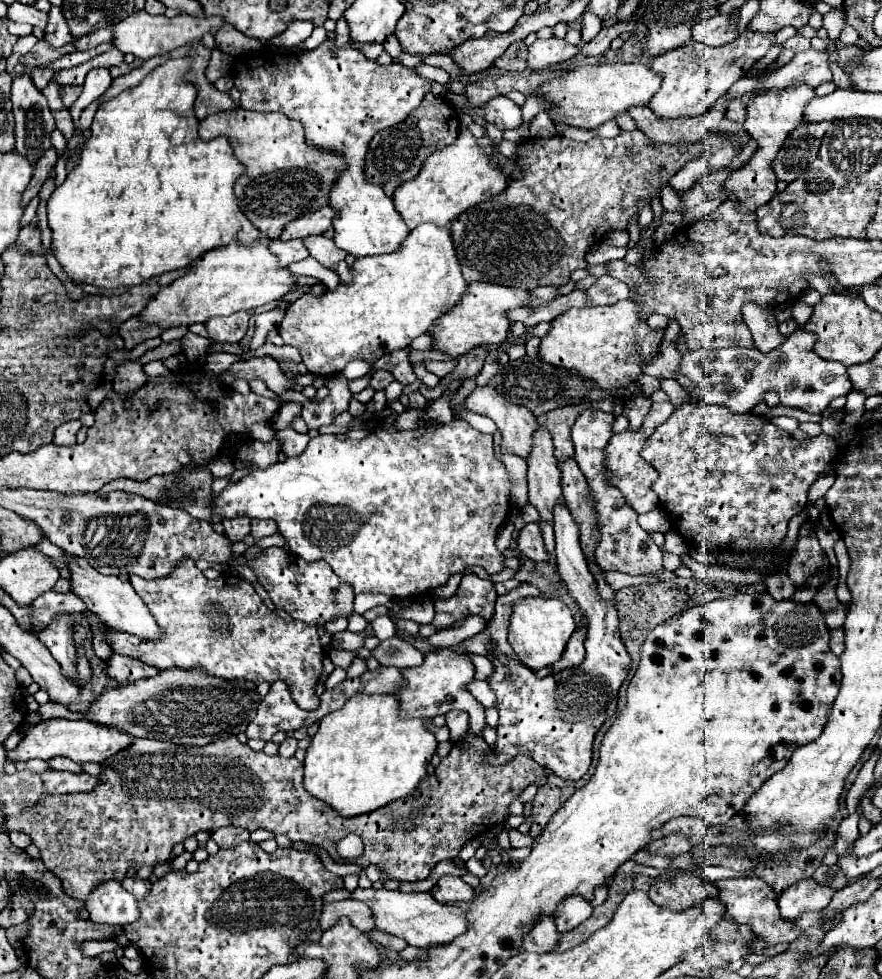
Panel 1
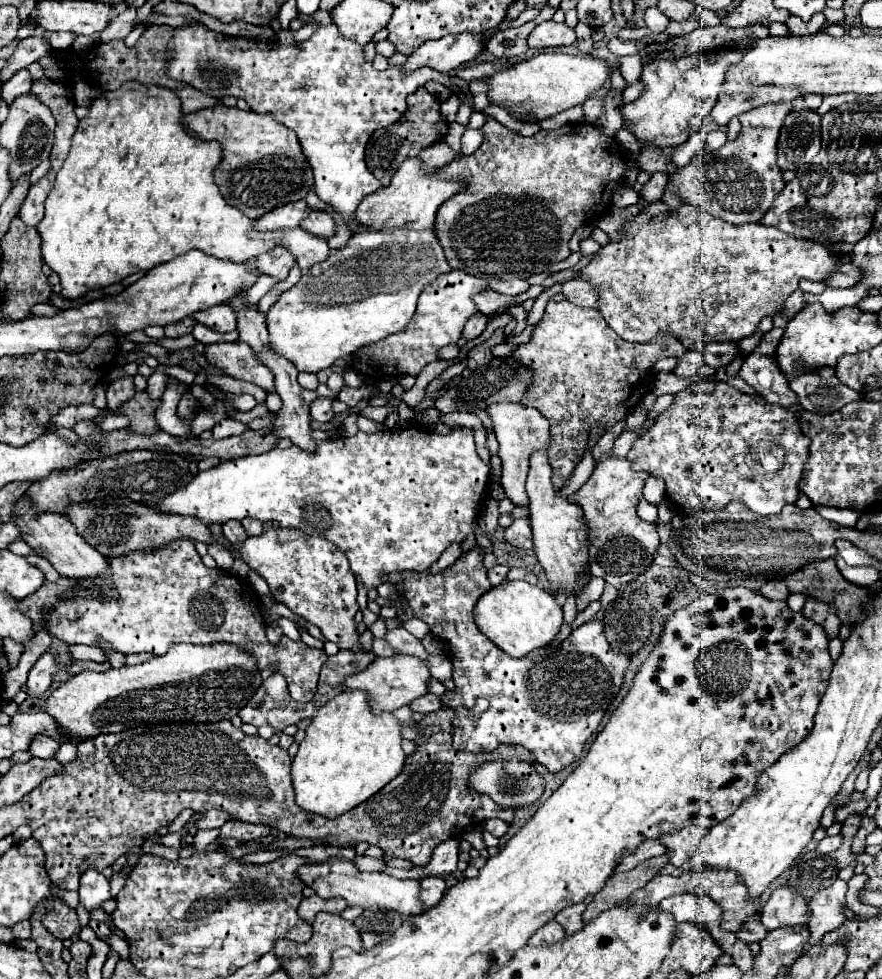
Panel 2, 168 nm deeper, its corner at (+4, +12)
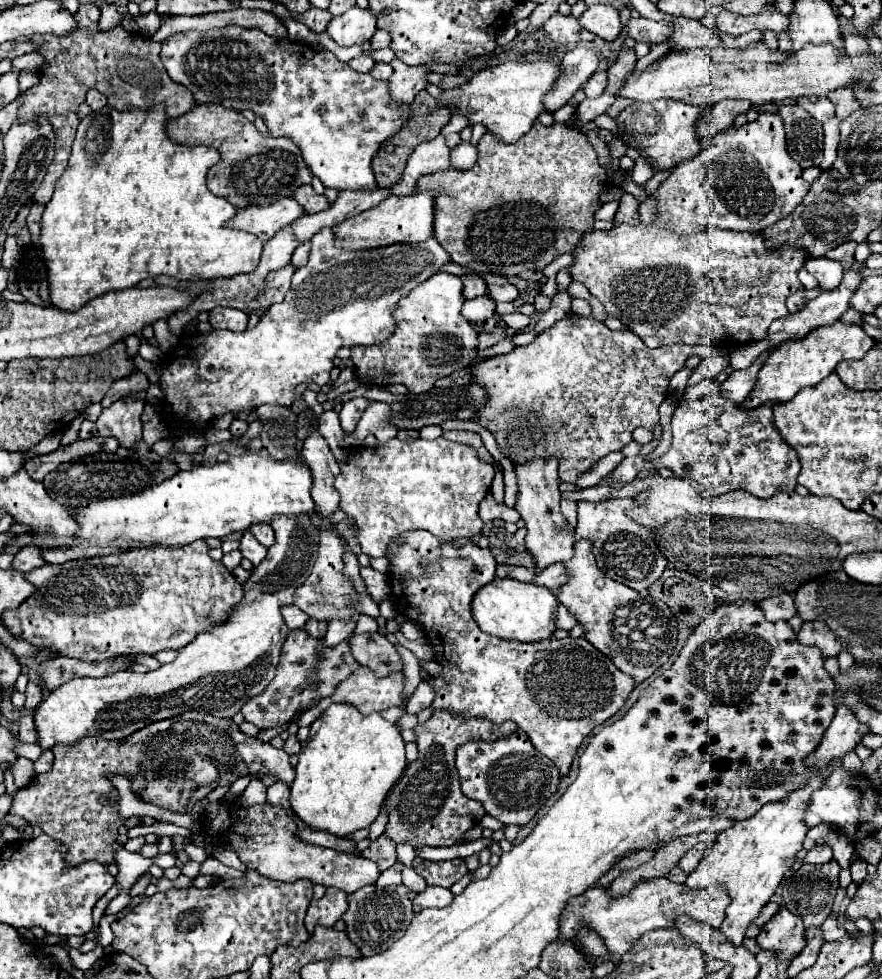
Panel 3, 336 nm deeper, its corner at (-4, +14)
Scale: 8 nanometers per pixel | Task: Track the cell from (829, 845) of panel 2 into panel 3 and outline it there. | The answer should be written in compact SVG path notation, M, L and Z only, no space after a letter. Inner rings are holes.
M822 843L822 845L816 845L812 851L808 851L808 855L806 855L806 863L824 863L824 861L828 861L832 857L832 849L826 845L826 843Z

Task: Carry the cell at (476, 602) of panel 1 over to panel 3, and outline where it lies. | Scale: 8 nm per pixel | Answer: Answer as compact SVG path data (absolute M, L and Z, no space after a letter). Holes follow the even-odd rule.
M422 531L406 533L404 541L406 545L390 545L388 559L392 563L392 603L402 609L408 619L414 619L422 625L430 645L434 647L436 661L444 667L444 677L434 677L428 681L436 691L432 709L442 709L462 719L486 719L492 725L514 721L528 735L536 751L550 757L560 773L568 775L572 759L584 737L588 737L596 725L602 725L618 713L634 689L634 679L616 669L612 659L600 653L586 637L518 643L480 631L472 619L472 599L478 589L496 577L496 561L490 549L480 549L470 539L454 541L454 545L440 545L438 537Z

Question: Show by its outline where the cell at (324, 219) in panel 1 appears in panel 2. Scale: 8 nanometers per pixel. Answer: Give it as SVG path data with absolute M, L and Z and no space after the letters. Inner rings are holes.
M306 201L286 203L286 207L276 207L270 215L262 215L262 219L254 219L256 231L274 231L284 227L298 227L298 223L308 215Z

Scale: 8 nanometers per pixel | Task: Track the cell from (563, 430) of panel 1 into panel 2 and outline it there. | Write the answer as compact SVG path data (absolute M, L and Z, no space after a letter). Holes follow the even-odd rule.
M566 299L560 303L548 301L546 313L542 321L534 327L530 341L522 347L516 347L514 353L508 355L508 359L514 359L516 363L522 363L524 367L530 367L534 371L534 379L520 403L524 407L538 409L550 423L552 445L548 449L548 455L554 471L554 485L558 489L568 483L572 471L580 463L582 455L588 451L590 431L596 427L602 427L604 431L608 431L618 421L622 421L632 407L642 403L642 395L650 393L652 379L654 379L652 365L666 357L682 357L684 353L686 353L686 347L678 339L658 337L656 341L646 345L628 343L608 327L604 317L596 309L576 307Z

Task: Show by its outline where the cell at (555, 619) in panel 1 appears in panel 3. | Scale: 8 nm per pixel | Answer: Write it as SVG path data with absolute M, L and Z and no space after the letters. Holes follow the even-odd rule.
M494 579L486 587L482 587L472 599L472 615L478 627L494 637L508 639L508 641L544 641L550 639L556 631L556 609L558 609L556 595L540 585L522 583L516 579Z

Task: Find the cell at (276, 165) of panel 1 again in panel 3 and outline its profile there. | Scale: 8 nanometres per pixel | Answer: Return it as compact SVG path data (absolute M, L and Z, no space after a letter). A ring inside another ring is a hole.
M196 105L190 113L170 119L168 135L186 145L206 145L220 151L220 161L208 171L208 189L226 197L234 207L272 205L278 199L292 197L300 185L312 183L312 173L302 159L298 145L290 137L262 135L240 111L222 105Z

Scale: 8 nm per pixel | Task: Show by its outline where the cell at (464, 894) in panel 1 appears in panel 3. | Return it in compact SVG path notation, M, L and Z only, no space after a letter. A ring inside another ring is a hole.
M428 885L422 893L416 895L414 899L414 911L422 911L426 907L446 907L450 905L454 899L452 891L450 889L444 889L444 887L434 887L434 885Z

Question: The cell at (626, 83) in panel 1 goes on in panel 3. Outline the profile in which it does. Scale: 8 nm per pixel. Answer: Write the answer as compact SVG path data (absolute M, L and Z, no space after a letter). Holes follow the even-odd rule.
M506 61L502 65L478 71L468 83L458 89L444 91L444 101L450 101L454 111L468 115L470 125L484 123L488 131L498 135L506 143L518 141L530 131L540 113L544 113L544 97L550 93L554 83L562 77L560 63L536 61L536 63L516 63Z

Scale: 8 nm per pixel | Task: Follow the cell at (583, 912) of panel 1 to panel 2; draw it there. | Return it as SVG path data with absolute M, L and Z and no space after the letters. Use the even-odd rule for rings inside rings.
M578 903L578 905L570 905L570 907L562 909L556 915L556 921L564 927L566 935L574 935L574 933L578 933L584 927L584 921L582 921L584 909L586 909L586 905L584 903Z

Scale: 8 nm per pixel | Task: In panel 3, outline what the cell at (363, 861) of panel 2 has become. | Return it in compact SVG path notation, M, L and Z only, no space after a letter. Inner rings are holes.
M402 865L400 873L402 873L402 883L404 883L408 889L412 889L412 891L416 891L416 893L420 893L422 889L426 889L424 877L418 875L412 865L410 865L410 867L408 867L408 865Z

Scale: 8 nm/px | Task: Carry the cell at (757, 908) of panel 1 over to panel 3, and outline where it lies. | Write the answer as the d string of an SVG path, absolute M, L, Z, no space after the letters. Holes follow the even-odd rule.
M668 877L642 881L628 895L622 895L618 899L608 897L606 889L592 887L582 895L574 897L574 901L570 901L570 913L566 913L566 921L562 921L560 937L562 939L570 937L570 941L574 941L574 945L578 947L576 943L578 925L590 925L596 933L600 933L606 947L610 949L610 959L614 963L620 963L622 955L632 947L634 941L638 941L644 933L652 929L672 927L674 917L678 913L686 913L718 929L726 917L726 905L730 905L730 897L722 885L716 885L712 889L690 889L686 885L670 881Z

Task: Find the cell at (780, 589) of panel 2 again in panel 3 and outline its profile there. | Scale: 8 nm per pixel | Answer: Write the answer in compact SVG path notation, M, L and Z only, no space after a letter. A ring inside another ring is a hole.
M778 593L770 599L764 599L764 601L760 601L760 607L762 607L766 619L770 619L770 621L778 621L778 619L788 621L796 613L792 593Z

